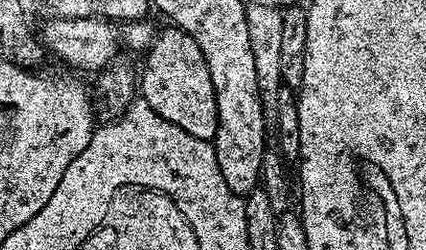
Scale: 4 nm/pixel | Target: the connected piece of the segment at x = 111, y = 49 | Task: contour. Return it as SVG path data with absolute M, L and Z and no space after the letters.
M56 17L44 20L41 42L46 52L57 60L72 65L75 69L95 69L102 71L116 60L119 48L124 45L133 52L142 54L151 48L155 40L156 26L150 25L150 20L132 21L120 24L118 21L104 21L101 17L89 19L57 19Z

